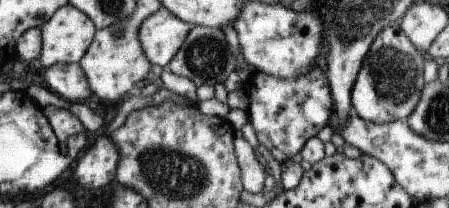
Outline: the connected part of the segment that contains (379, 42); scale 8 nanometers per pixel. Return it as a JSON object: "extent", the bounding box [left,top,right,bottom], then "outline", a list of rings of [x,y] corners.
{"extent":[351,25,426,123],"outline":[[[397,25],[386,26],[372,42],[354,81],[351,102],[358,117],[370,123],[405,121],[420,101],[425,85],[423,65],[426,55],[408,39]]]}

